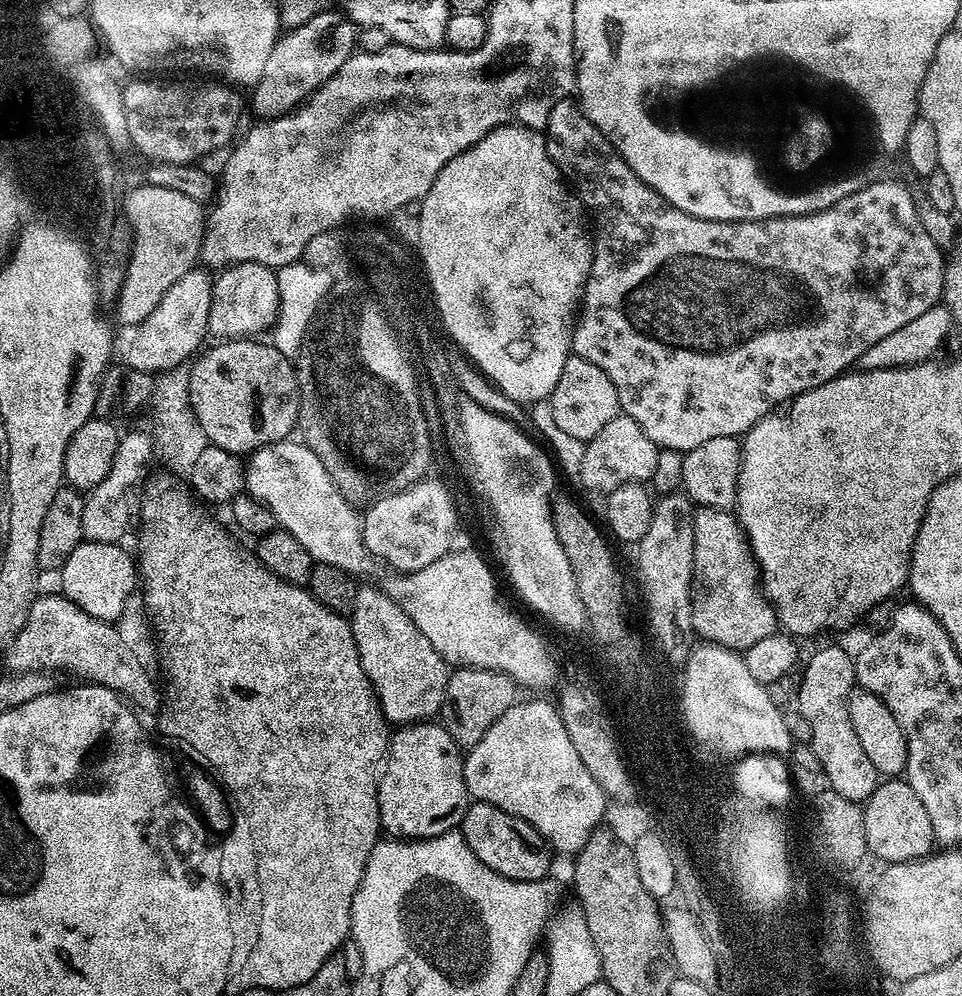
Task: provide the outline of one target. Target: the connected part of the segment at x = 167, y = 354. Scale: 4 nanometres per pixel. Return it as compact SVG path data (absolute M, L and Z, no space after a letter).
M193 270L178 278L178 282L174 282L174 286L162 294L162 302L158 302L155 310L141 324L135 325L133 332L136 333L128 344L128 366L146 373L168 374L178 369L176 367L184 359L187 361L205 343L213 277L200 271L204 270Z

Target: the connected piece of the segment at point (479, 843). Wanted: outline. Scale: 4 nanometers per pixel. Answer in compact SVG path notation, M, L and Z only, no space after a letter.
M479 802L469 803L459 831L466 838L466 846L474 850L478 862L490 866L498 874L511 880L542 880L549 875L554 853L549 848L546 838L530 826L522 818L514 814L506 814L498 810L498 806L490 806Z

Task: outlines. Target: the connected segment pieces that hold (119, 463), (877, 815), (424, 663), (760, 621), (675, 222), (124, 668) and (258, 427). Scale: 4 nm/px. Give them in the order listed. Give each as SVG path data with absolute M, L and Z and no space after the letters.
M147 429L125 431L121 435L118 450L112 456L106 478L84 496L82 534L85 541L107 544L120 544L123 541L122 538L127 534L132 520L134 524L134 505L138 500L138 487L145 479L144 474L151 458L154 458L154 443Z
M888 778L877 783L863 810L868 852L884 860L885 865L920 860L933 851L936 839L934 826L930 826L930 814L926 814L926 806L922 806L907 779Z
M378 586L357 587L350 623L362 670L372 683L384 719L392 726L422 724L439 717L450 665L430 646L430 638Z
M723 508L695 509L694 522L694 570L692 571L692 630L697 637L710 644L731 648L743 653L745 648L754 646L762 638L770 638L778 630L776 611L764 595L758 575L756 559L745 538L740 522L731 511Z
M575 99L558 102L554 110L550 110L546 139L548 153L556 163L556 169L590 213L594 225L592 269L584 287L582 307L572 329L572 352L586 358L586 362L594 362L598 370L608 375L610 382L614 382L614 390L618 390L621 413L634 418L634 422L642 426L646 438L656 443L659 449L669 448L685 453L694 450L694 446L702 446L702 442L710 442L710 438L743 437L763 416L769 416L772 411L787 405L806 390L822 386L836 376L843 376L859 361L862 354L866 354L866 350L870 350L870 346L874 346L874 342L894 334L894 330L902 330L906 322L914 322L918 314L926 314L926 310L941 303L945 253L940 253L943 252L941 245L936 244L926 232L920 208L911 190L896 180L877 178L868 187L839 200L834 206L824 208L821 212L812 212L808 216L774 214L769 220L718 222L694 218L672 207L653 188L646 186L646 182L642 182L638 174L630 170L618 150L614 150L612 143L600 133L598 126L594 126L594 122L584 116Z
M63 594L37 595L32 612L22 630L7 648L9 669L16 672L38 672L65 668L72 676L93 684L103 684L116 692L133 709L159 713L162 708L162 692L156 689L153 673L137 661L136 655L122 642L115 627L109 621L99 620L78 607Z
M245 338L213 343L213 348L205 347L191 361L192 369L186 373L190 406L204 431L204 438L209 445L230 453L251 454L267 444L277 444L279 440L289 439L297 427L300 391L293 361L283 356L271 343L260 342L256 338Z

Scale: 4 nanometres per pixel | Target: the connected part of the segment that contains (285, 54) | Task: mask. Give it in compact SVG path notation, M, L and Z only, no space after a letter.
M338 10L320 12L314 18L308 19L300 27L289 29L277 40L274 50L270 52L269 60L266 62L262 72L262 78L253 85L252 106L258 114L259 119L272 119L284 116L291 112L311 96L317 89L327 82L339 70L346 58L355 51L356 48L356 26L353 22Z

